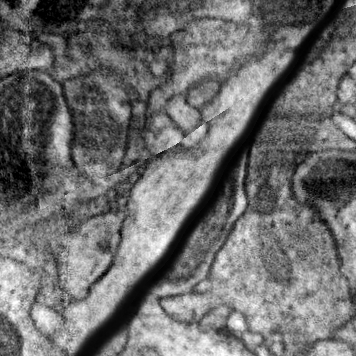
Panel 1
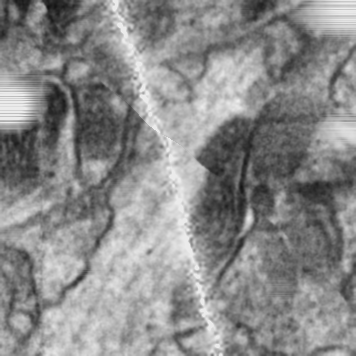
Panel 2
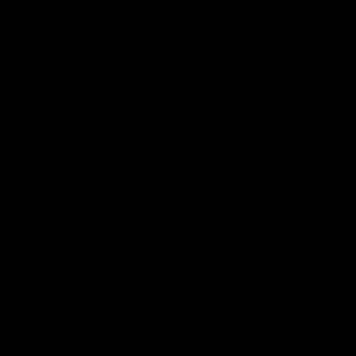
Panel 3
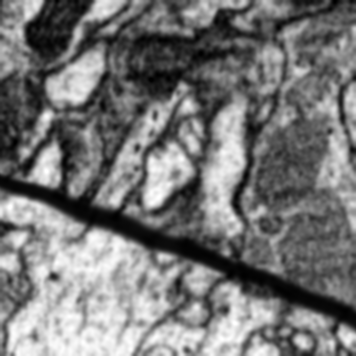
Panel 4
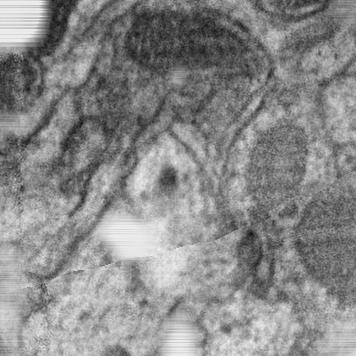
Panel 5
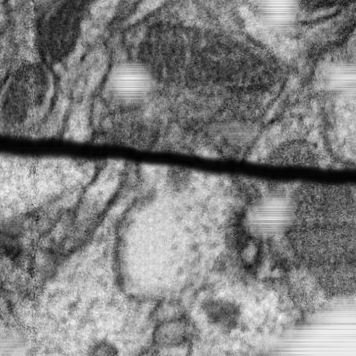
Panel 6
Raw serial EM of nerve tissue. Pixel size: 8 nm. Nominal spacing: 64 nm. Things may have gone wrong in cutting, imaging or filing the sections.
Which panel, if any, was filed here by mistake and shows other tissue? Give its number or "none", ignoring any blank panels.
none

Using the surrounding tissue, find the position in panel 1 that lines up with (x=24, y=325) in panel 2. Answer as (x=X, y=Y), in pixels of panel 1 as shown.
(x=49, y=320)

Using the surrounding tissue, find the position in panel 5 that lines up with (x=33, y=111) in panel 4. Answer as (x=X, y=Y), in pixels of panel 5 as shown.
(x=29, y=97)

